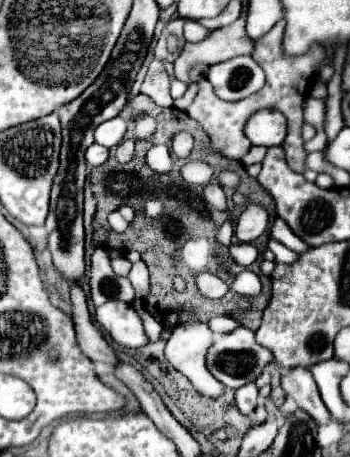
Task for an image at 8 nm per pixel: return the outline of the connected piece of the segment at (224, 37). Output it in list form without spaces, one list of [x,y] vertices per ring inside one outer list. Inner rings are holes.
[[[240,17],[230,27],[210,31],[210,35],[198,43],[186,43],[180,57],[174,61],[175,77],[192,84],[188,78],[188,69],[194,63],[220,63],[238,55],[252,55],[252,39],[244,31],[244,19]]]

